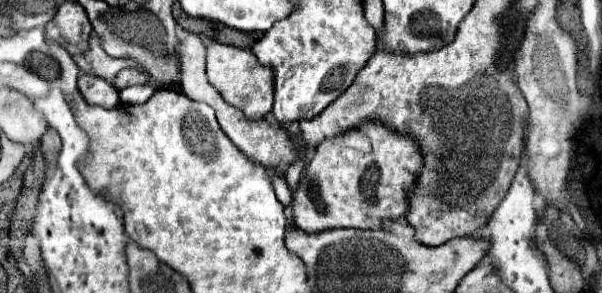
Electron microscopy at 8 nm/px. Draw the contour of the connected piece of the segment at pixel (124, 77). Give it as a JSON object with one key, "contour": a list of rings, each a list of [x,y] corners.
{"contour":[[[121,70],[117,76],[115,76],[115,82],[113,86],[117,90],[123,90],[127,86],[133,86],[133,84],[145,84],[149,82],[149,78],[141,72],[141,70]]]}

